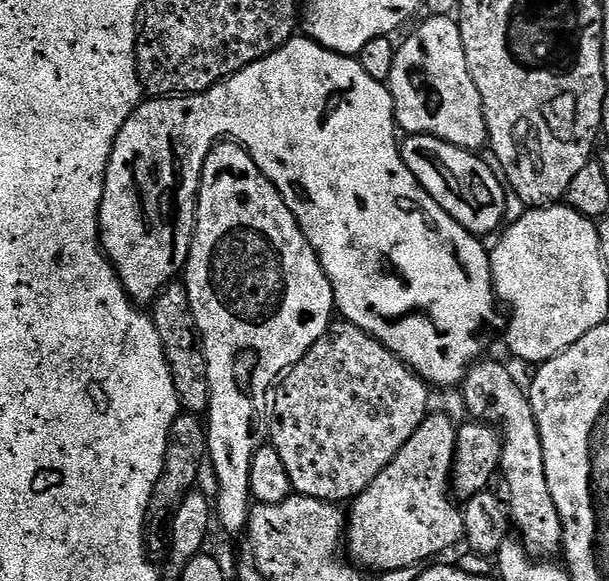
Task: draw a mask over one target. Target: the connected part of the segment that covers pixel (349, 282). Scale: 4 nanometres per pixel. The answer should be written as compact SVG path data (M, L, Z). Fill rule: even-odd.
M296 36L269 56L262 57L257 63L249 63L249 67L245 67L240 73L227 77L203 93L191 93L188 97L156 97L144 100L135 108L133 115L129 115L125 127L121 127L111 148L111 158L107 164L107 178L103 184L103 198L99 208L99 244L115 266L115 273L127 289L131 300L136 303L154 302L159 296L159 290L172 284L178 278L175 276L178 273L180 276L187 268L189 251L192 243L195 242L197 194L205 159L214 145L224 139L230 139L246 149L257 163L259 170L266 175L267 180L273 183L273 187L277 187L281 199L285 199L285 207L293 211L305 239L313 247L333 287L338 316L344 321L361 327L361 331L373 335L373 339L389 347L389 351L393 351L393 355L397 355L409 365L418 377L422 377L427 382L428 386L438 387L443 391L462 386L471 366L484 356L483 332L486 331L487 325L493 324L499 317L498 311L495 310L495 305L497 306L495 285L491 281L491 254L488 246L483 246L479 242L482 240L476 234L461 227L461 223L457 223L457 219L450 217L431 198L429 191L425 191L425 187L417 183L413 171L405 167L401 141L398 136L395 138L395 133L397 134L395 104L391 90L384 82L372 79L354 56L335 53L332 49L326 49L306 36Z

